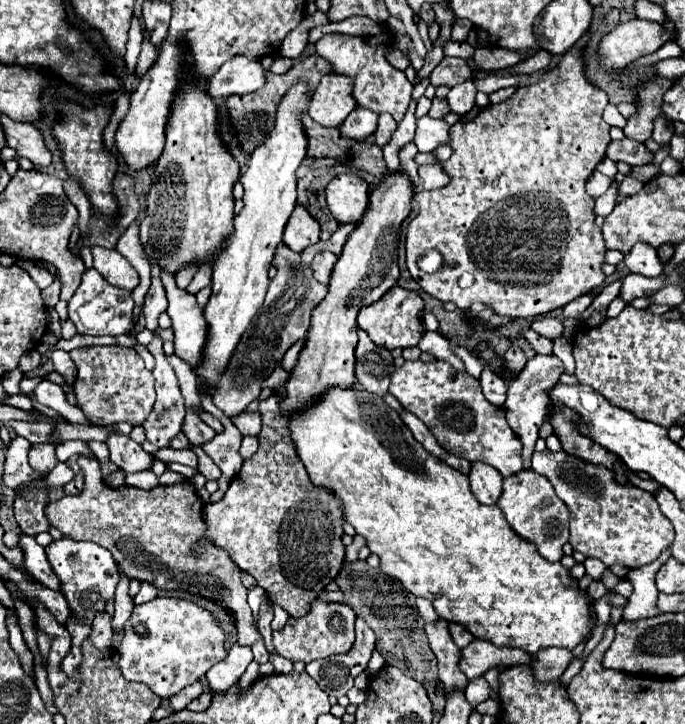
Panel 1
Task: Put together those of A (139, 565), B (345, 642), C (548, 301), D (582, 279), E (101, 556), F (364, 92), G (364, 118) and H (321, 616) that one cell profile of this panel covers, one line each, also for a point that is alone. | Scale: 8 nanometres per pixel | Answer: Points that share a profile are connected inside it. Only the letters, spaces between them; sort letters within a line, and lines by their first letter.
A
B H
C D
E
F
G

